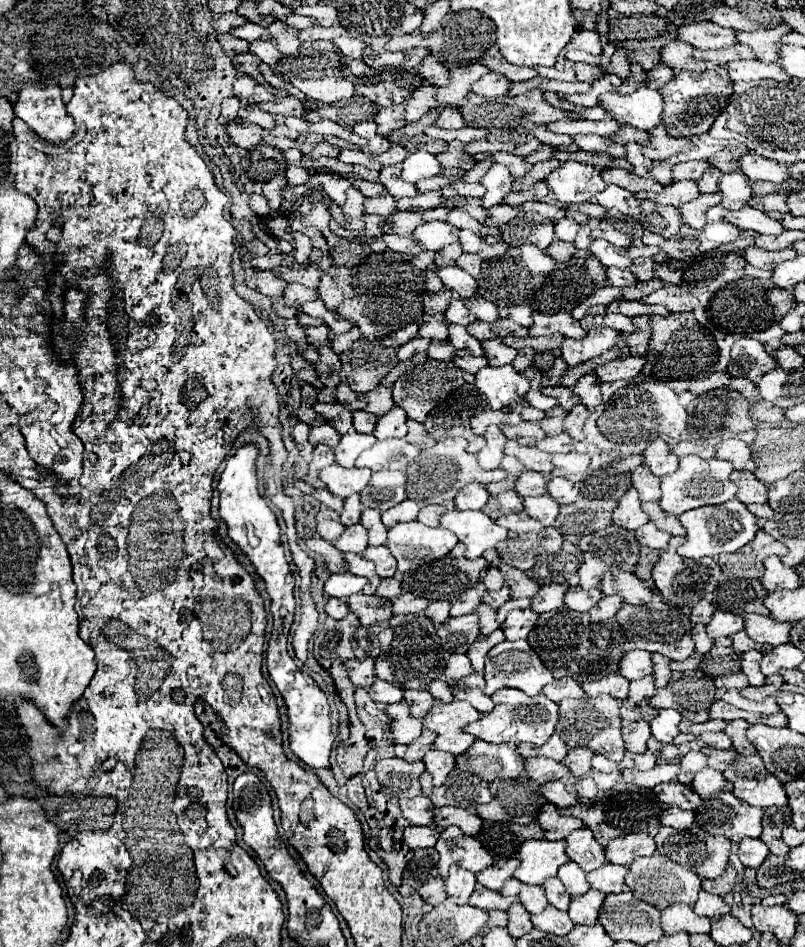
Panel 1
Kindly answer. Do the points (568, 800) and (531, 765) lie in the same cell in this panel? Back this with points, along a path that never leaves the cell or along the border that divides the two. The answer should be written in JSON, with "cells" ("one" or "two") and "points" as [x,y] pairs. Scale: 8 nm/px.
{"cells":"two","points":[[539,785],[544,785],[546,784],[546,782],[551,782],[554,780],[563,779],[566,781]]}

